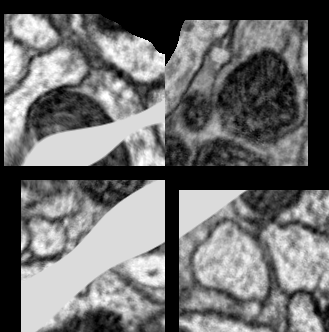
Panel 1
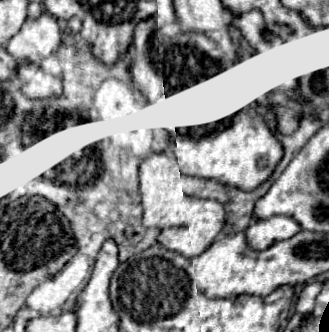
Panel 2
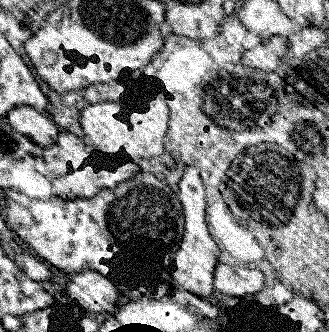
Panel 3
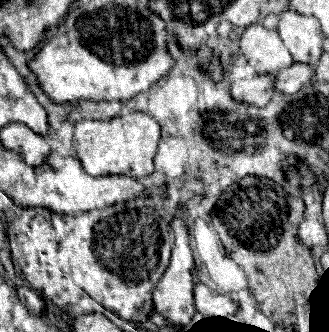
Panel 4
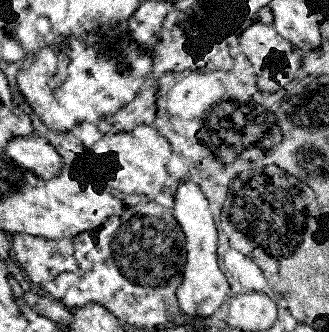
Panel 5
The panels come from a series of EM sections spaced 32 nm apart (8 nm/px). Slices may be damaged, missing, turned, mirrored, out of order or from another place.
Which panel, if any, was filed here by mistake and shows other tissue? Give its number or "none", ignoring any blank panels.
none

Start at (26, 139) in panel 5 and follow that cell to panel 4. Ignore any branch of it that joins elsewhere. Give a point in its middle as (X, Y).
(32, 149)

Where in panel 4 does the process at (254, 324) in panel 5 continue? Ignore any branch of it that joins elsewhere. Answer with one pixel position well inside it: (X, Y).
(214, 306)

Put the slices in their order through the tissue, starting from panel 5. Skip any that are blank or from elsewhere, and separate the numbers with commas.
5, 1, 3, 2, 4

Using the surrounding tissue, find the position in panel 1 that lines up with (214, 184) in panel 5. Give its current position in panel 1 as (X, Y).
(285, 153)

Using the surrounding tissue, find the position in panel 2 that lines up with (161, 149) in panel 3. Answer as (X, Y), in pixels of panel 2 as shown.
(144, 222)

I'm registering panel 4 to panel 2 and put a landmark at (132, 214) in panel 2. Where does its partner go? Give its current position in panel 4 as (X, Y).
(165, 164)

